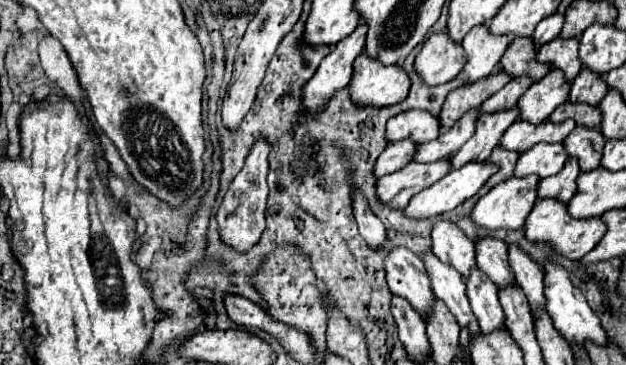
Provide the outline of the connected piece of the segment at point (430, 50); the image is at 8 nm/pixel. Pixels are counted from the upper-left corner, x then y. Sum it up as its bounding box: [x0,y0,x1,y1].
[416,31,466,85]

